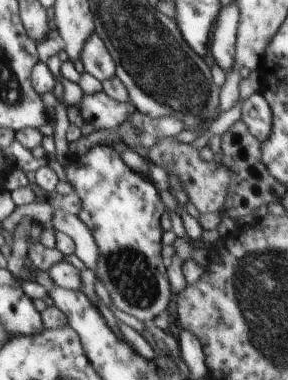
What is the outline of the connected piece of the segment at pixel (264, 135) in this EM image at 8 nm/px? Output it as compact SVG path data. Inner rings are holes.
M261 91L253 93L242 107L243 120L252 133L261 143L268 141L272 130L272 109L266 102Z

